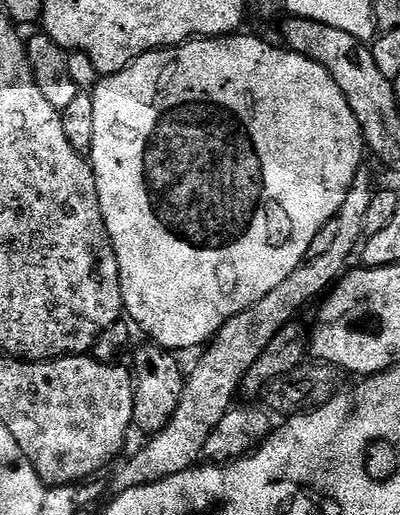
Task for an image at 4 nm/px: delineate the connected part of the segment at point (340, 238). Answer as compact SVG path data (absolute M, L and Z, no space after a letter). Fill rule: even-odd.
M361 170L346 194L346 202L342 202L336 215L340 225L333 244L319 258L301 264L298 270L294 270L294 274L290 274L290 278L286 278L286 282L282 282L282 286L278 286L278 290L270 290L266 298L258 298L254 306L242 310L242 314L234 314L230 322L217 330L207 347L199 353L200 361L193 366L192 372L190 368L187 373L182 398L178 402L174 418L170 418L170 422L161 432L145 439L148 441L113 474L113 493L119 494L131 488L165 480L168 476L182 474L186 469L195 468L201 463L206 438L214 434L218 422L222 422L222 418L237 403L236 391L241 391L250 366L258 362L258 358L264 353L266 346L270 346L278 330L293 323L299 317L296 315L315 296L323 297L335 285L349 267L348 259L357 255L365 239L366 210L370 206L373 191L371 174L368 170Z

